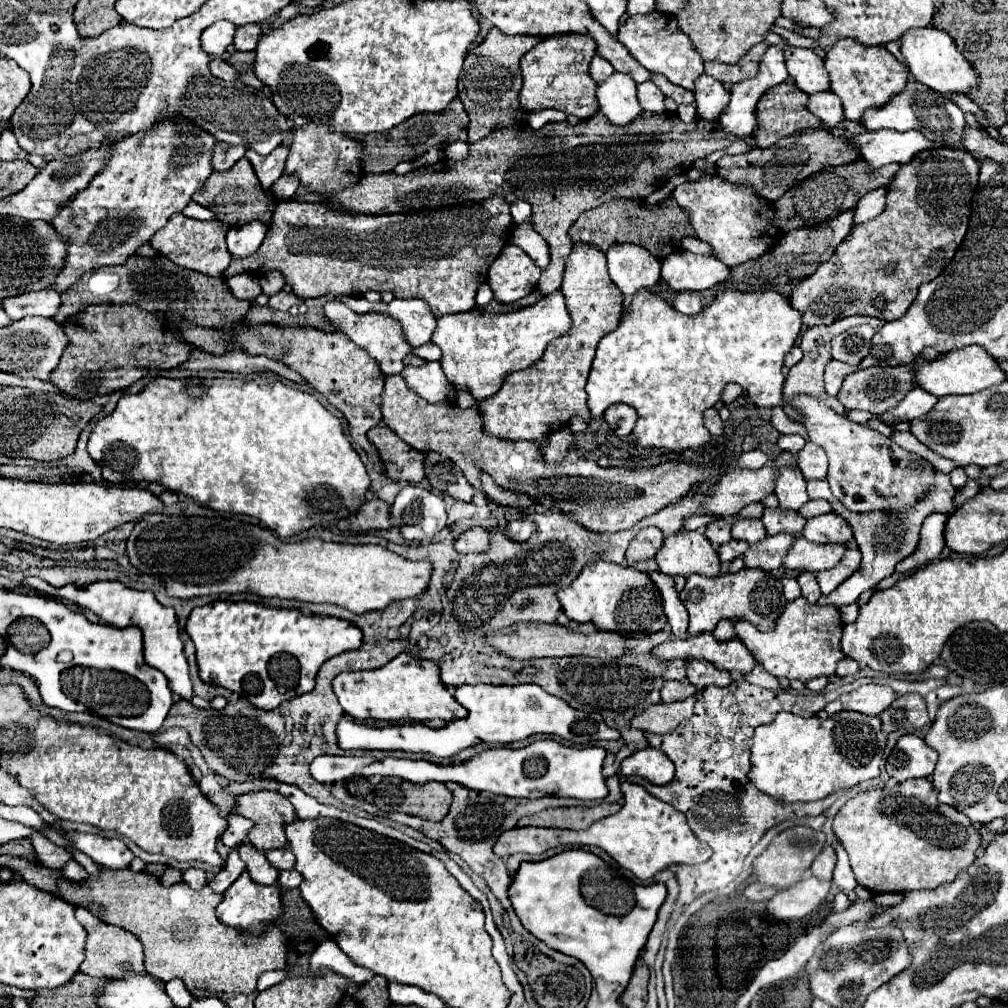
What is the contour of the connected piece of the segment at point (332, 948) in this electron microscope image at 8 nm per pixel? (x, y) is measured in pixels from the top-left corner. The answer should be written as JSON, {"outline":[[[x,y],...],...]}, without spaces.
{"outline":[[[326,939],[324,943],[320,943],[310,957],[310,971],[312,973],[318,969],[324,969],[324,967],[348,977],[350,981],[354,981],[358,985],[362,985],[374,977],[374,973],[370,969],[356,965],[332,939]]]}

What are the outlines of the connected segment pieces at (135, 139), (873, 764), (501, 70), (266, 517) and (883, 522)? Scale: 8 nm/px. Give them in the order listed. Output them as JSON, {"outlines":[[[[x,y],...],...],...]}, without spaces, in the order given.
{"outlines":[[[[180,117],[166,119],[158,123],[152,131],[136,133],[132,137],[126,137],[124,141],[114,143],[112,155],[108,159],[108,165],[104,165],[102,173],[98,173],[88,185],[88,189],[84,189],[84,193],[78,193],[76,199],[68,207],[64,207],[52,221],[52,227],[66,241],[66,259],[64,269],[50,285],[50,289],[64,293],[74,283],[78,283],[84,273],[104,265],[122,265],[130,255],[136,253],[140,245],[148,243],[152,235],[162,229],[174,213],[180,213],[190,203],[192,195],[204,185],[206,177],[212,173],[210,159],[214,145],[216,139],[210,133],[198,129],[194,123],[188,123]]],[[[780,711],[772,723],[754,729],[750,781],[780,803],[818,801],[834,791],[880,775],[886,735],[878,717],[840,711],[832,717],[800,717]]],[[[492,27],[486,39],[476,45],[464,61],[460,79],[458,79],[458,97],[470,117],[468,143],[476,143],[488,133],[504,127],[512,127],[524,119],[524,109],[520,105],[520,59],[534,45],[540,43],[540,37],[532,35],[504,35],[500,29]]],[[[158,377],[154,379],[144,391],[138,395],[124,395],[114,413],[104,417],[96,429],[92,431],[88,439],[88,453],[90,457],[102,467],[102,477],[110,483],[126,483],[126,481],[158,481],[170,491],[182,493],[186,497],[192,497],[200,501],[202,505],[212,507],[214,511],[230,511],[230,513],[244,513],[250,517],[260,519],[268,529],[278,531],[280,537],[292,537],[296,533],[302,533],[306,529],[312,529],[322,523],[330,523],[334,519],[344,519],[360,509],[360,505],[366,499],[366,491],[370,487],[370,477],[366,473],[364,463],[360,461],[360,455],[350,445],[348,437],[344,435],[342,423],[336,415],[324,409],[324,405],[310,393],[284,385],[280,381],[270,379],[252,379],[252,381],[240,381],[240,379],[166,379]]],[[[936,471],[934,475],[934,483],[930,485],[928,493],[924,495],[924,501],[918,501],[916,505],[904,509],[904,511],[894,511],[894,513],[886,513],[886,511],[872,511],[872,513],[852,513],[848,511],[830,491],[828,481],[826,479],[810,479],[808,481],[808,495],[810,499],[826,499],[832,503],[832,509],[836,515],[844,517],[848,521],[848,525],[854,531],[854,541],[862,553],[862,563],[856,569],[854,577],[848,577],[848,581],[844,581],[844,585],[840,585],[840,589],[832,591],[830,595],[822,595],[818,599],[818,605],[836,605],[836,607],[844,607],[854,603],[860,593],[868,591],[870,587],[878,585],[882,579],[890,577],[894,573],[894,567],[898,561],[906,559],[908,555],[914,553],[914,549],[918,547],[920,541],[920,527],[922,521],[930,515],[930,513],[952,513],[954,505],[952,499],[956,495],[956,489],[950,483],[950,477]]]]}

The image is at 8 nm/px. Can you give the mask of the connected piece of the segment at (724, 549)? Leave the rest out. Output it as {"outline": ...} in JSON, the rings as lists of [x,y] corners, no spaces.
{"outline":[[[732,539],[732,541],[728,541],[726,545],[720,545],[720,547],[718,547],[720,561],[726,563],[726,561],[732,561],[732,559],[736,559],[736,557],[742,557],[742,555],[748,551],[748,547],[750,547],[748,543],[738,541],[738,539]]]}

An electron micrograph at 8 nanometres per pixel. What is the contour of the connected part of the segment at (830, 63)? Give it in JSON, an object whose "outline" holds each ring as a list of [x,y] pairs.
{"outline":[[[840,39],[838,45],[824,49],[824,65],[832,79],[830,89],[842,99],[844,117],[848,121],[860,121],[866,109],[886,105],[886,101],[900,93],[910,79],[908,67],[888,53],[884,45],[860,45],[852,39]]]}

